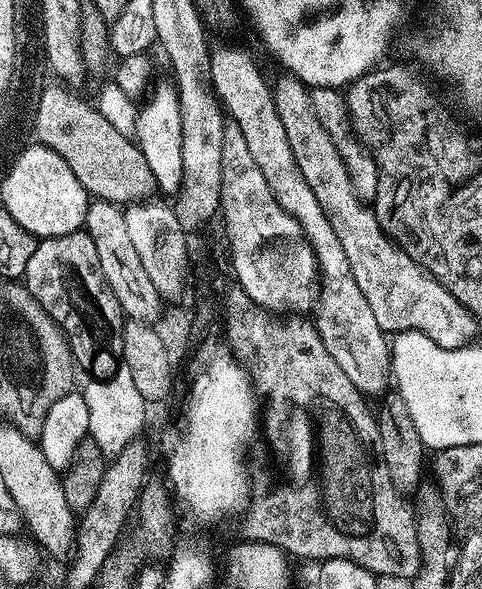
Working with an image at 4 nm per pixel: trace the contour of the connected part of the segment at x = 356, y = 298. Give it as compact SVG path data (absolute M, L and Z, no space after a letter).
M233 45L214 48L210 57L211 83L221 100L221 108L247 141L251 159L255 159L259 171L263 171L263 179L267 179L279 207L283 207L287 215L297 220L317 257L319 292L315 306L315 324L324 347L327 347L335 363L343 367L347 379L355 383L362 395L384 394L391 385L390 342L386 333L375 323L375 315L371 315L371 307L367 307L367 299L363 299L358 284L351 275L347 257L343 255L343 247L340 246L335 231L331 231L323 209L319 207L315 195L311 195L311 187L307 187L307 181L297 170L291 147L287 143L287 135L283 135L283 123L279 123L279 115L275 111L270 82L265 82L252 55Z

